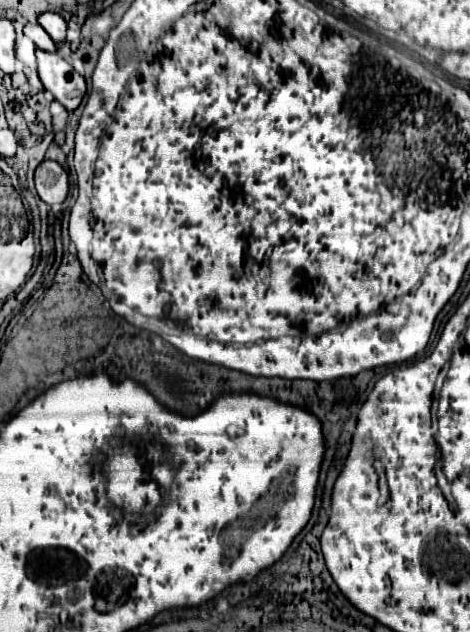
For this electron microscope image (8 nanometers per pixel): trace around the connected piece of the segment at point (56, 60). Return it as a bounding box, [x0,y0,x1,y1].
[37,50,85,112]

